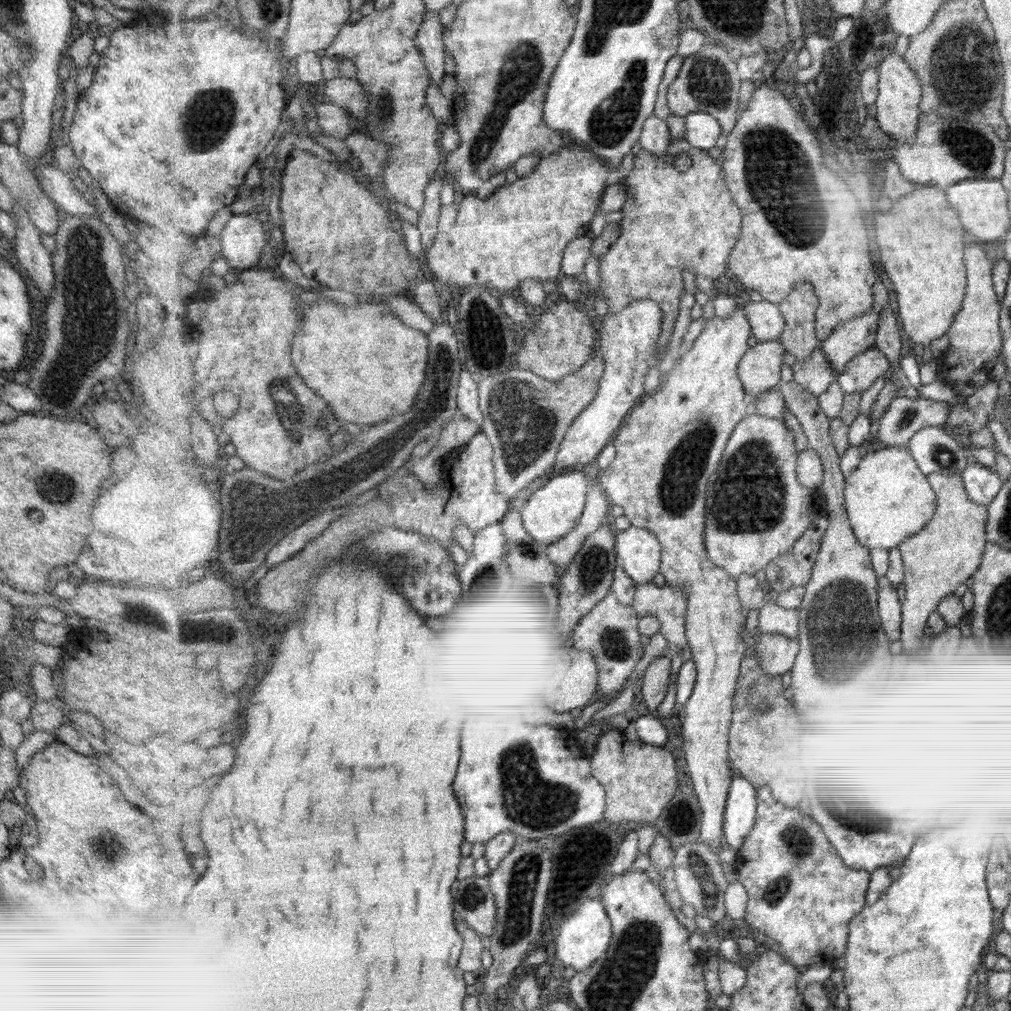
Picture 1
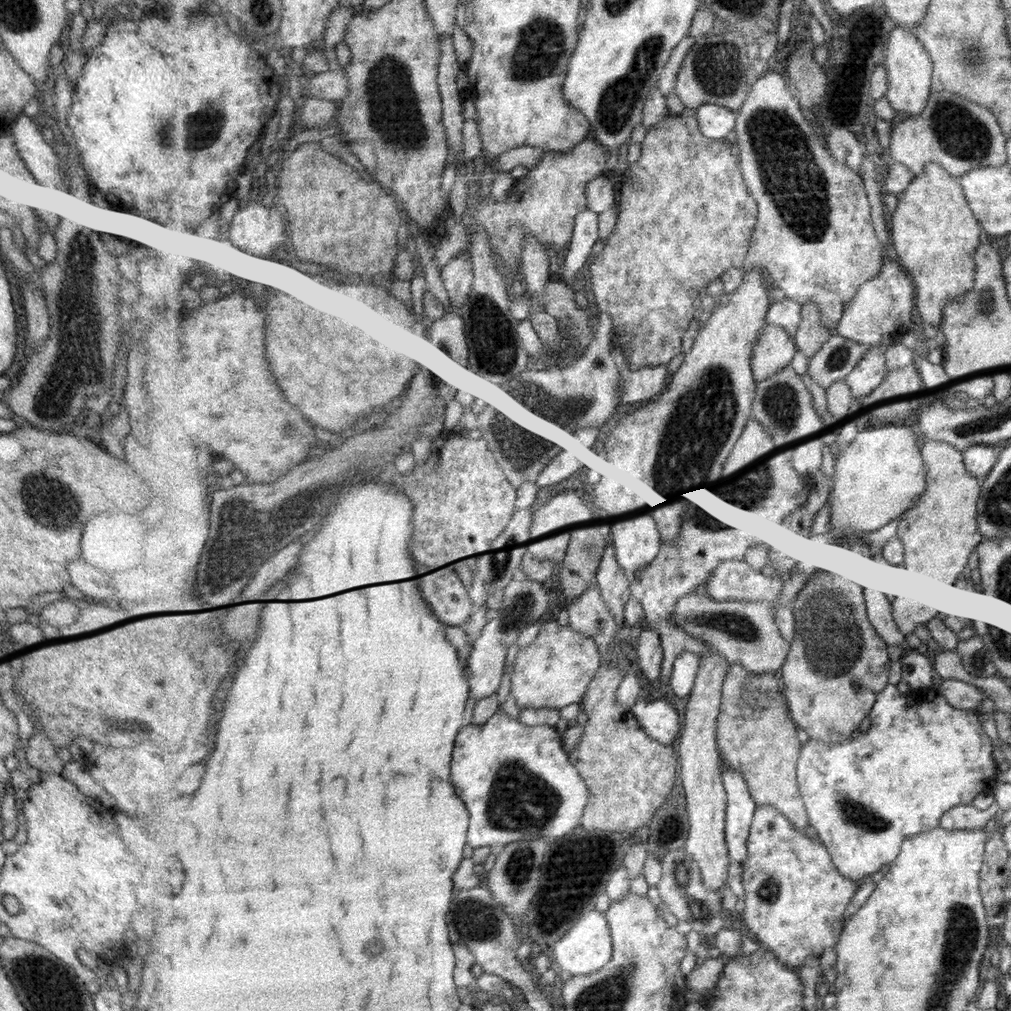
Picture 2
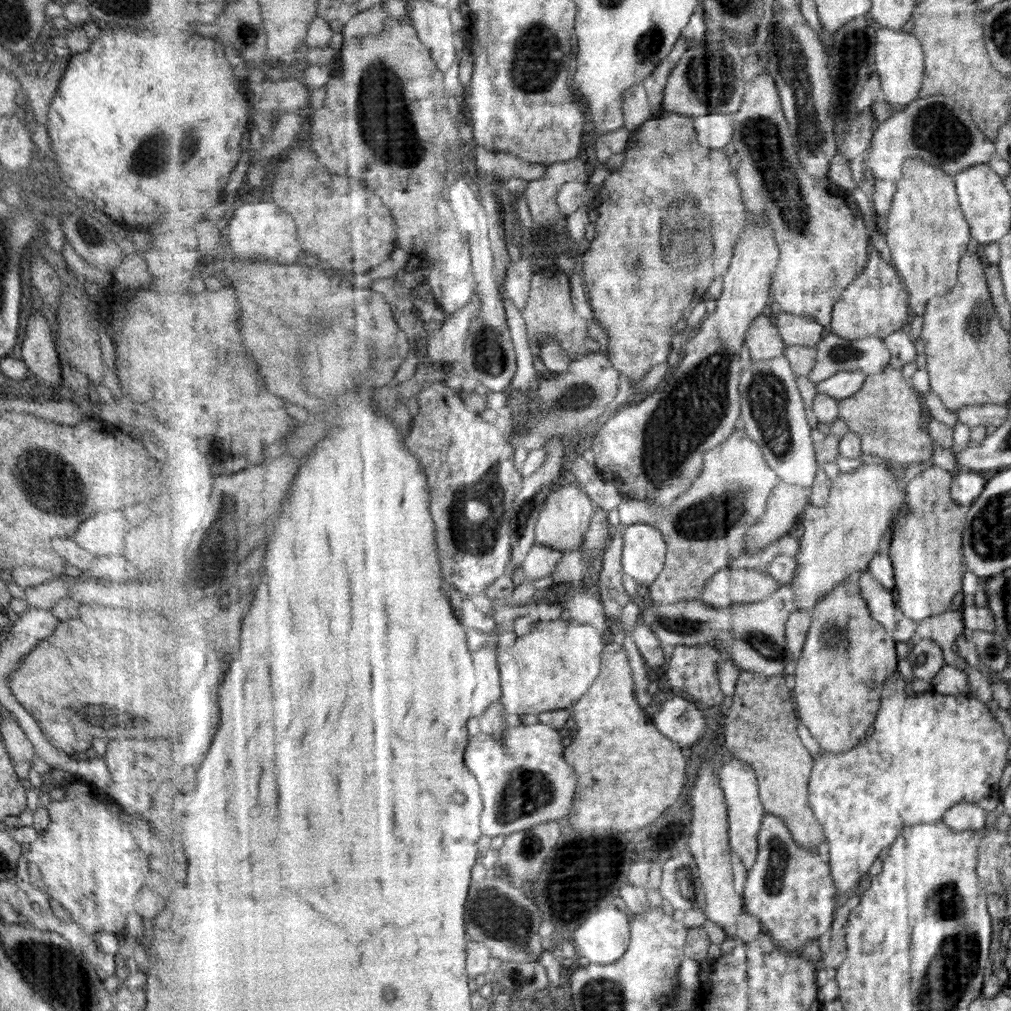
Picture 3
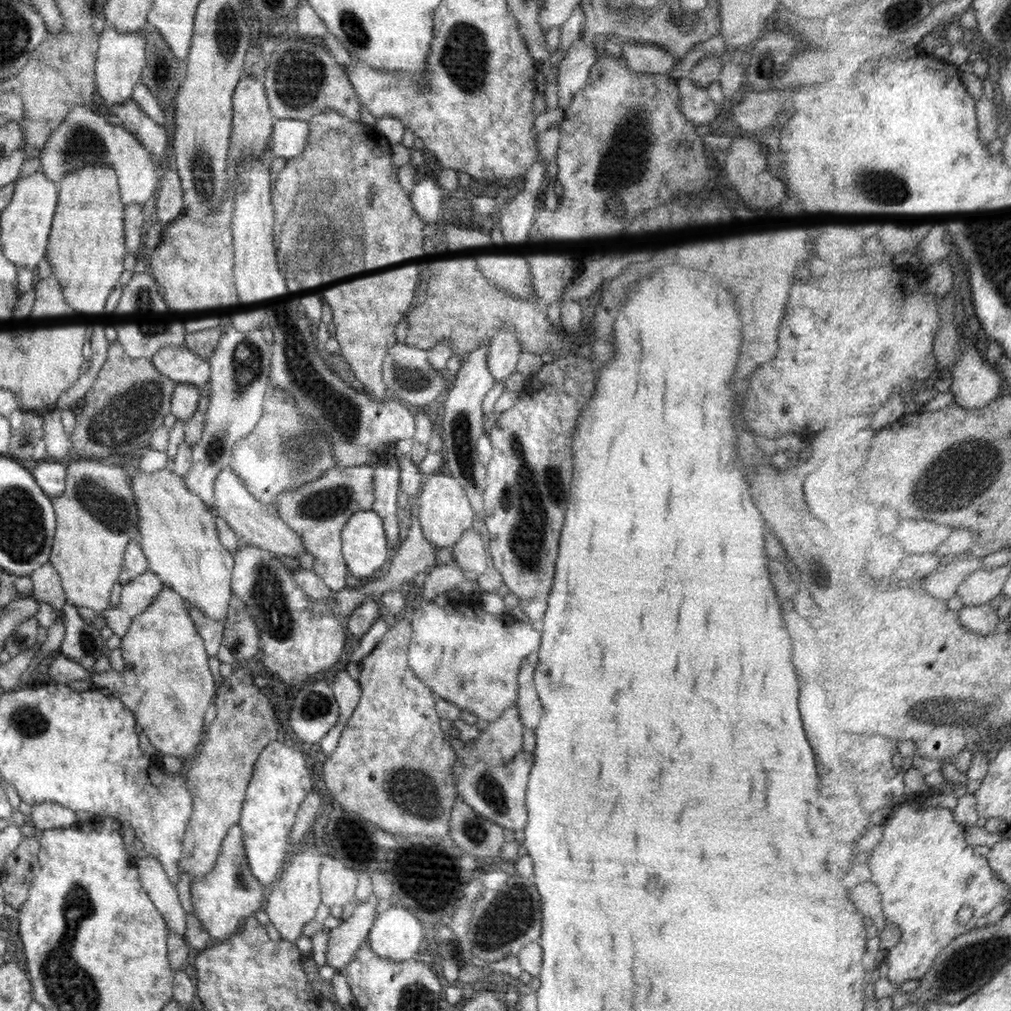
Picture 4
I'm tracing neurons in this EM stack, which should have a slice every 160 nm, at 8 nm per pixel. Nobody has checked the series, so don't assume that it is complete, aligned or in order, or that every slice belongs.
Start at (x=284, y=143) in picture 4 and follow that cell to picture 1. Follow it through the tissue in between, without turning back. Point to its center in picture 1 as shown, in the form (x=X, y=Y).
(x=703, y=129)

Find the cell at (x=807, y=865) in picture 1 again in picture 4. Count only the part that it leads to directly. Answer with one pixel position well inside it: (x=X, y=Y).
(x=228, y=893)

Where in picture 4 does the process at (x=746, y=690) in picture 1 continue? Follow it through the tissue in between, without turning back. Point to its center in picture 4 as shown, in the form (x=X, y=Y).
(x=216, y=778)

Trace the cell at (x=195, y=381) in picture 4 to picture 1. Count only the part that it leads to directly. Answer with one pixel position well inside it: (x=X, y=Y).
(x=873, y=364)

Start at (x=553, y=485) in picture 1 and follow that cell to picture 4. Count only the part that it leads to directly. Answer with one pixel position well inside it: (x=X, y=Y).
(x=443, y=512)

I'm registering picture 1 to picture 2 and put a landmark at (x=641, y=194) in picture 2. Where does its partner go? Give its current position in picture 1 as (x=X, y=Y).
(x=632, y=203)

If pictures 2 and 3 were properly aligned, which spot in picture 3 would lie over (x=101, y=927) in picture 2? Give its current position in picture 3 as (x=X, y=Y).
(x=114, y=914)

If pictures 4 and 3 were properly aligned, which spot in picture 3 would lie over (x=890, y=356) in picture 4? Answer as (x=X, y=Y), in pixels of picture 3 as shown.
(x=118, y=368)

